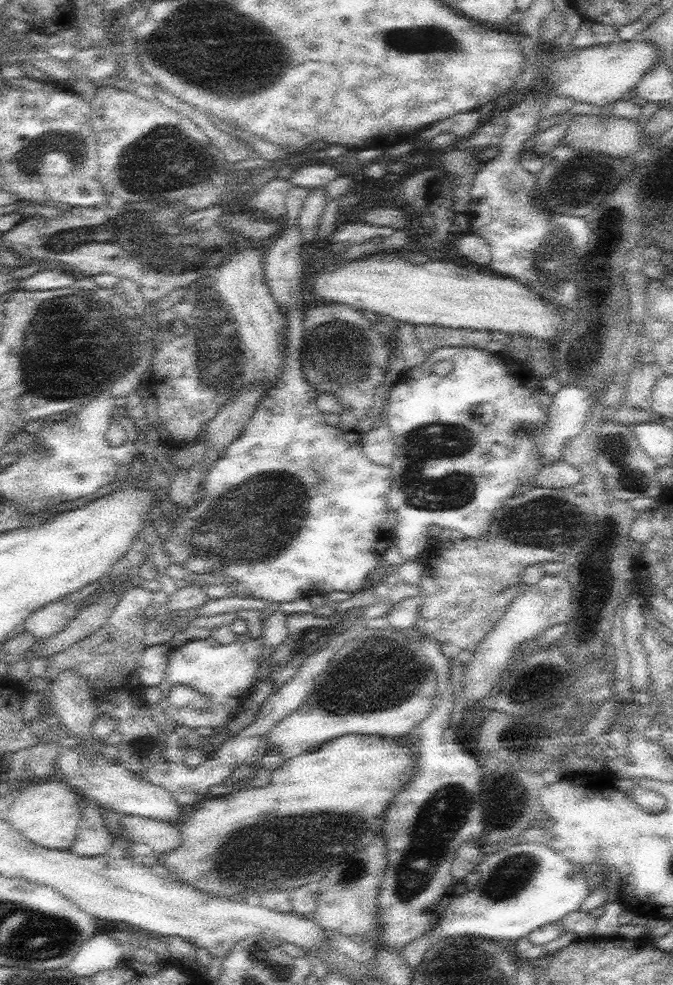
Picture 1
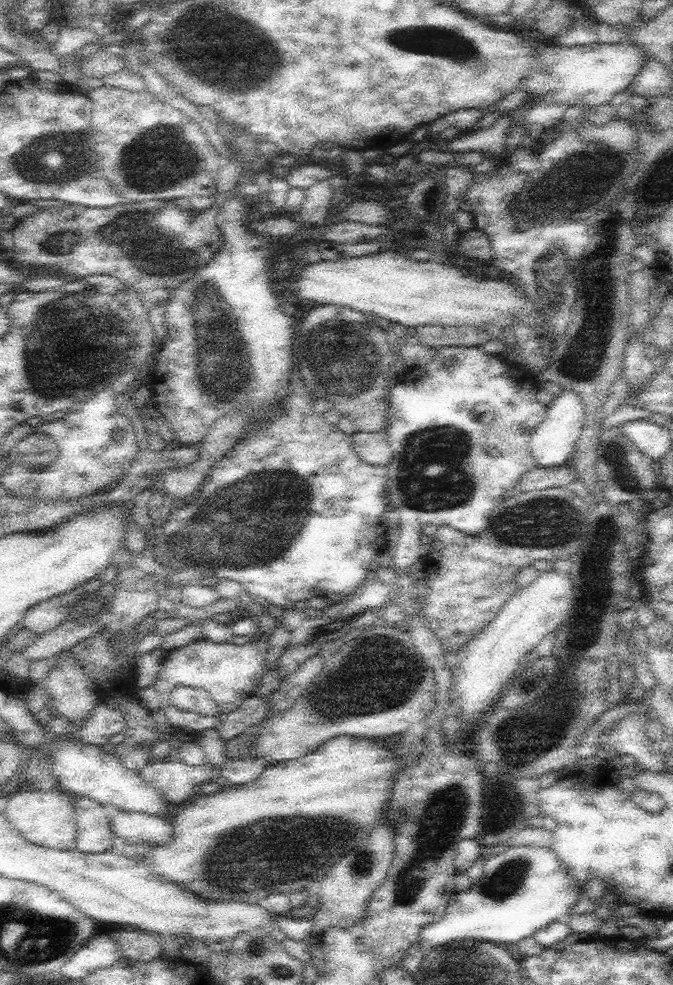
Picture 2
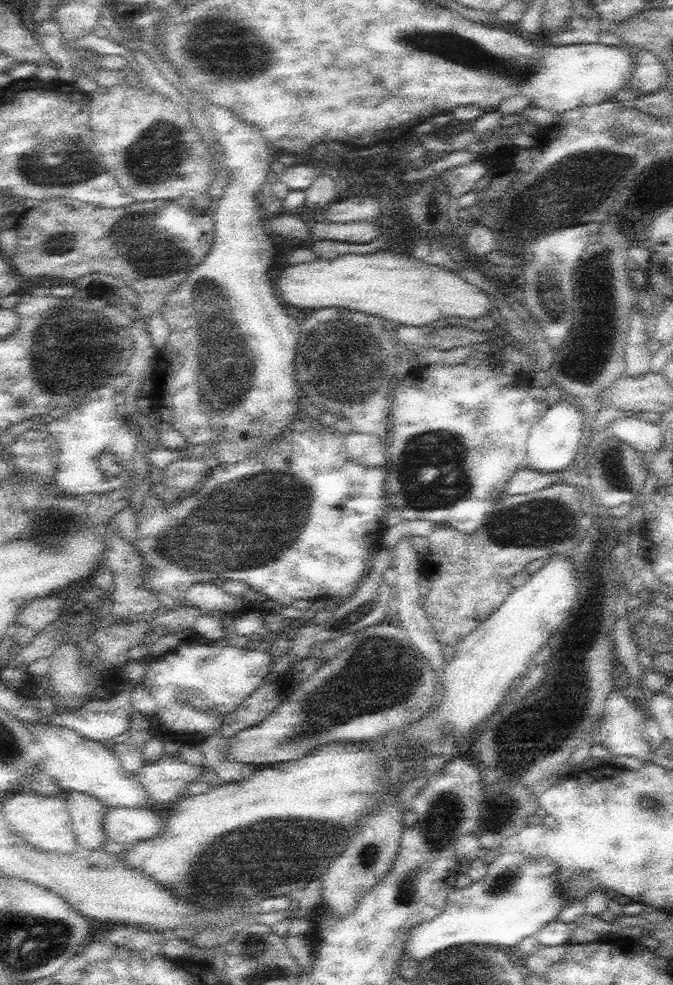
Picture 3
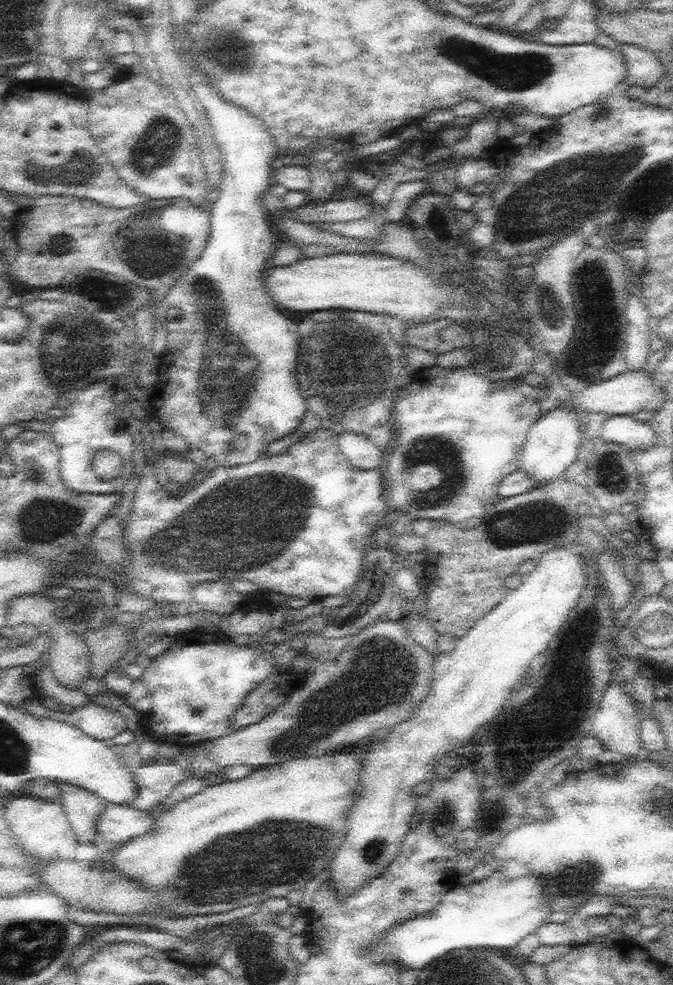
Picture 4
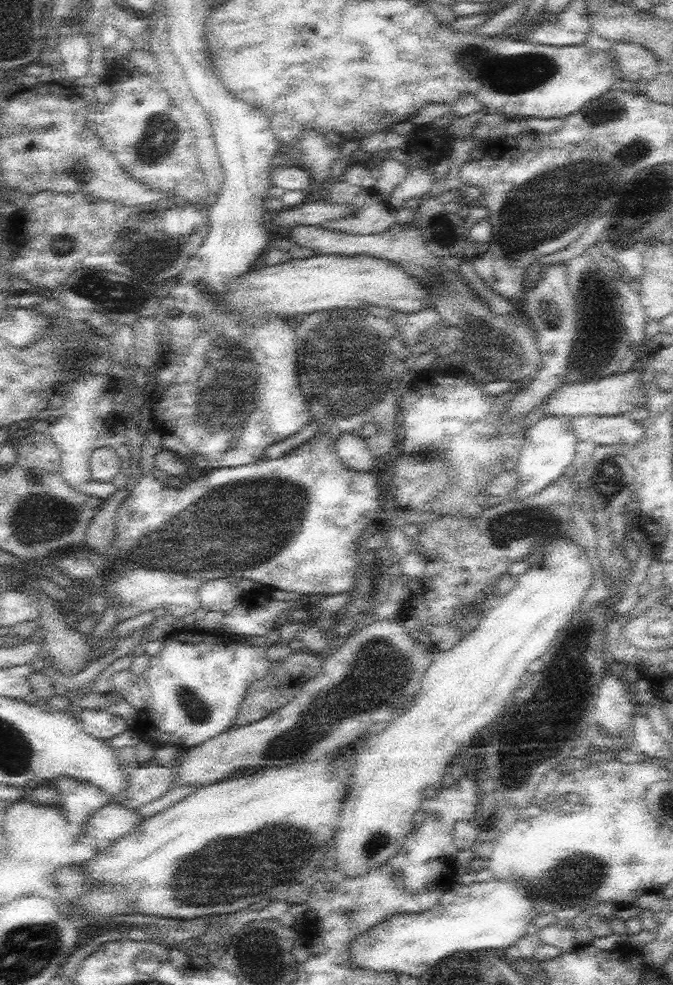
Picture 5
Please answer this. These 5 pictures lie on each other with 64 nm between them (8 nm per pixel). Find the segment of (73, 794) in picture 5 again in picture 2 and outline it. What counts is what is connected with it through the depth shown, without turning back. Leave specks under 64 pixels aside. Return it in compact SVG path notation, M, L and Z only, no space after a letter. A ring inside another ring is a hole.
M75 796L73 808L75 808L75 818L77 818L75 848L83 854L107 852L111 848L113 834L109 830L111 818L107 816L105 808L93 798L85 798L85 796Z

